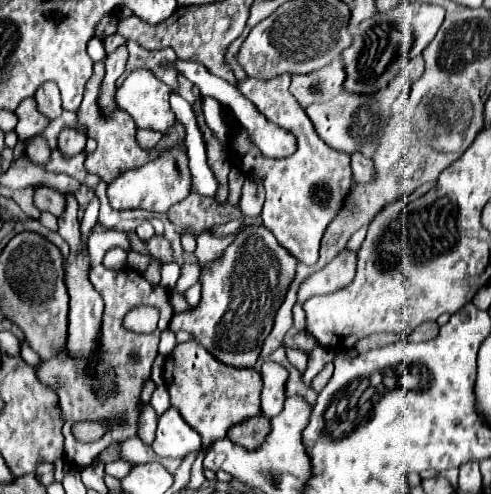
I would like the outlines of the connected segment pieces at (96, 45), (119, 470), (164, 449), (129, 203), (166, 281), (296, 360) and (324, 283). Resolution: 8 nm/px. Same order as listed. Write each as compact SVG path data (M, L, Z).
M92 38L92 40L90 40L90 44L88 44L88 54L90 54L90 58L92 58L94 62L106 58L106 50L102 48L102 40L100 40L100 38Z
M116 460L116 462L108 462L106 468L104 468L104 472L110 474L110 476L116 476L116 478L124 478L124 474L128 472L130 466L132 466L132 464L128 464L128 462Z
M170 406L160 418L152 448L158 456L184 458L188 452L200 450L200 436L178 416L178 410Z
M170 148L158 156L158 160L152 160L150 164L144 164L142 168L122 172L122 176L114 178L114 182L108 184L108 200L112 208L144 208L154 212L168 212L168 208L180 200L184 200L190 194L190 166L188 166L188 154L186 148Z
M172 262L170 264L162 264L160 266L160 274L162 274L160 284L166 286L166 288L174 288L174 284L176 284L176 280L180 276L180 266L172 264Z
M286 348L286 354L288 354L288 360L290 360L290 364L296 368L296 370L300 370L300 374L306 370L306 362L308 362L308 356L304 354L304 352L300 352L300 350L290 350L290 348Z
M342 250L330 264L326 264L322 270L314 272L310 278L304 280L304 284L298 290L298 302L304 304L308 298L316 294L330 294L346 284L352 282L356 272L356 254Z

